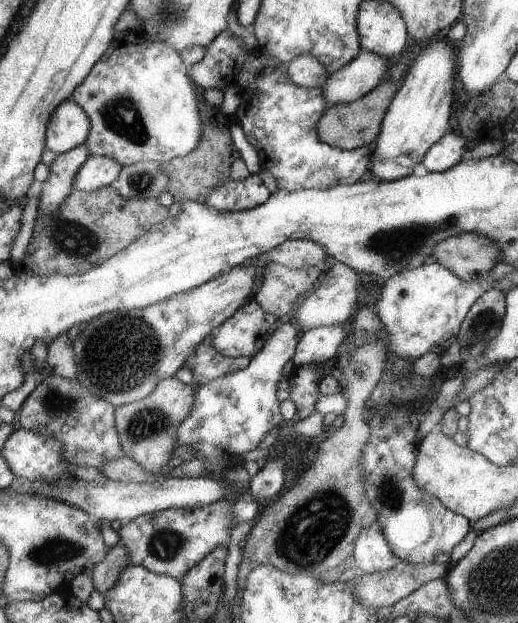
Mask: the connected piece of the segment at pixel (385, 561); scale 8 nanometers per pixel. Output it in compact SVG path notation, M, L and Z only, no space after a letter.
M378 526L363 529L354 548L360 572L373 574L389 570L396 561L390 544Z

